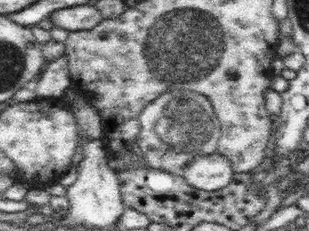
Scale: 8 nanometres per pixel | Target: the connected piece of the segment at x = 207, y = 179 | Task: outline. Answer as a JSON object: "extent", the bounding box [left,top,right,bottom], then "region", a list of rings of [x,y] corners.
{"extent":[183,152,234,191],"region":[[[218,152],[196,156],[184,168],[183,178],[190,186],[215,191],[228,185],[234,176],[231,162]]]}

